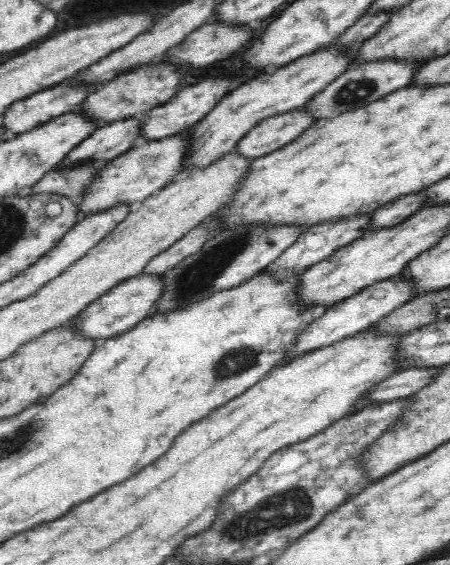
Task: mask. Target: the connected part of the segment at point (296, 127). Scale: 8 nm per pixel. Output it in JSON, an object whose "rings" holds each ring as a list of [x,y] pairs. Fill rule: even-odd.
{"rings":[[[305,108],[270,116],[247,133],[235,149],[249,160],[265,156],[293,142],[314,122]]]}

